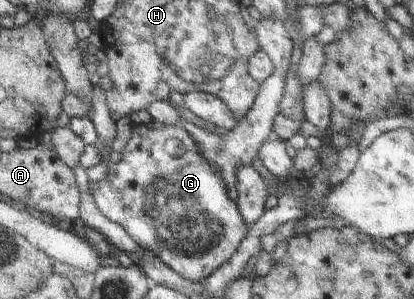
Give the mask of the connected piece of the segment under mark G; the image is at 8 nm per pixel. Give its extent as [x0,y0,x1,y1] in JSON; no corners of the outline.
[90,119,250,283]

